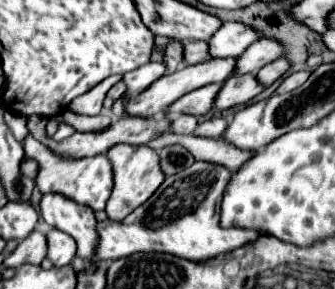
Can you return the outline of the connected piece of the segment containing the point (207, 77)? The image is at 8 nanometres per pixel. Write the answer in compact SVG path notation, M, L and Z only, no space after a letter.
M209 59L205 63L199 63L199 65L185 65L181 69L177 69L175 73L171 75L163 75L161 79L157 79L153 85L149 85L149 89L141 91L139 95L131 97L127 103L125 103L125 115L131 115L131 117L153 117L155 113L159 111L165 111L167 105L171 105L173 101L177 101L181 95L193 91L193 89L199 89L203 85L209 85L209 83L223 83L225 79L229 79L233 75L233 59Z

